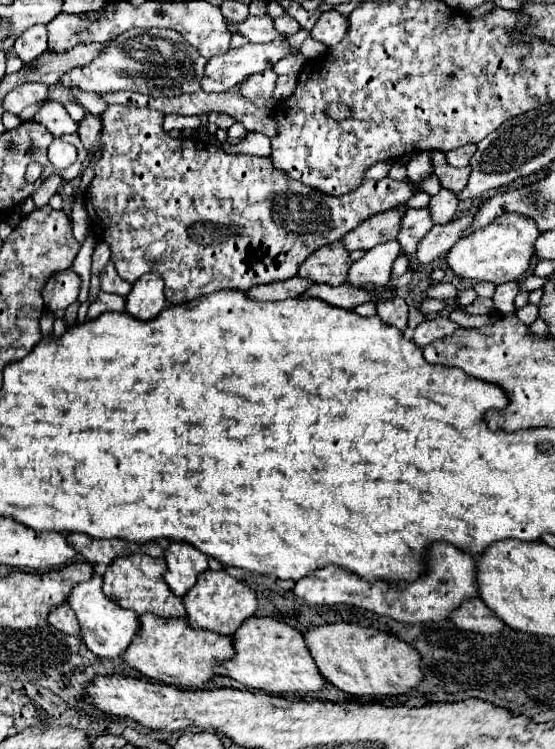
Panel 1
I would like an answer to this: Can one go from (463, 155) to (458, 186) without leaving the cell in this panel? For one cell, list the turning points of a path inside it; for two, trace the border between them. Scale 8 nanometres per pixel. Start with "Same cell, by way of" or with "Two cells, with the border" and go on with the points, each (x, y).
Two cells, with the border (445, 153), (445, 163), (449, 163), (450, 166), (453, 166), (454, 168), (469, 167)

